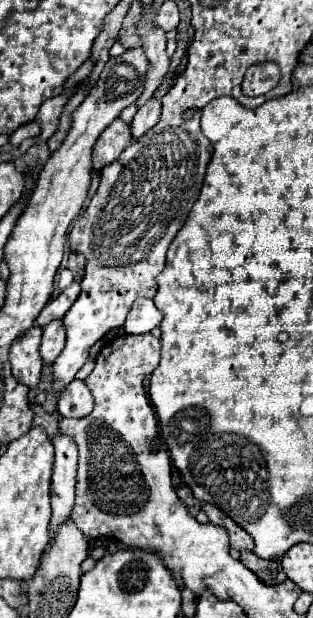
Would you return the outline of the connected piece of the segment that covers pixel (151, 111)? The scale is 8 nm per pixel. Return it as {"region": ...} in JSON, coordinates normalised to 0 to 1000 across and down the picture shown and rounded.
{"region":[[[473,162],[460,172],[447,172],[447,178],[435,181],[428,194],[422,194],[422,227],[447,227],[511,191],[511,178],[518,168],[511,162]]]}

